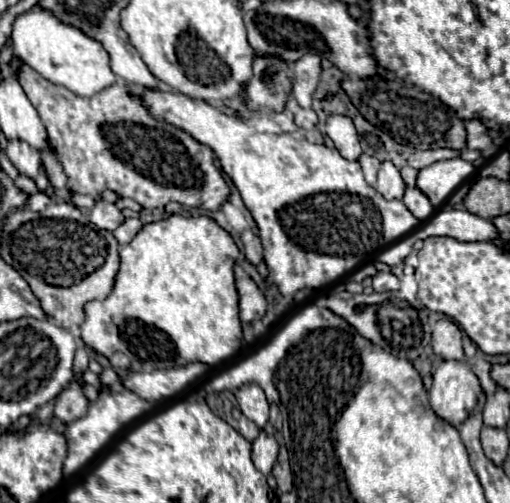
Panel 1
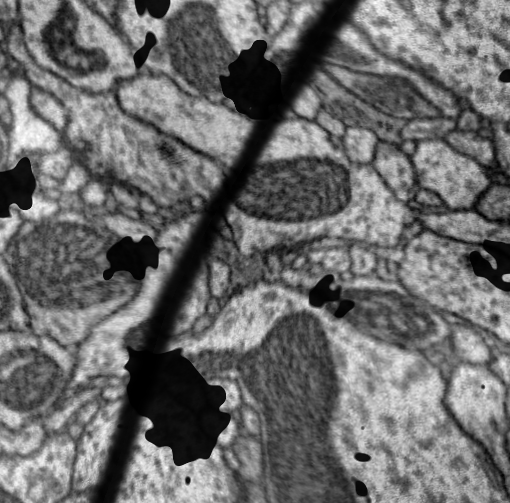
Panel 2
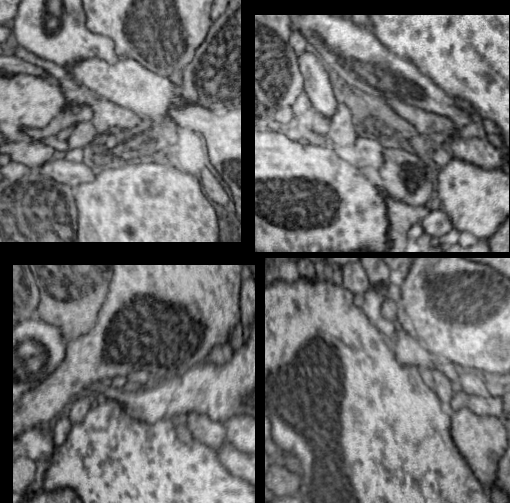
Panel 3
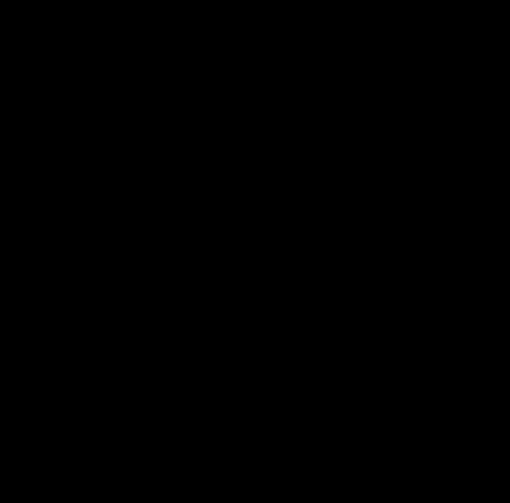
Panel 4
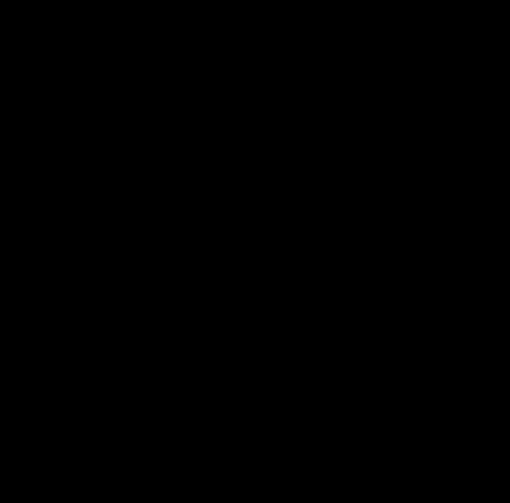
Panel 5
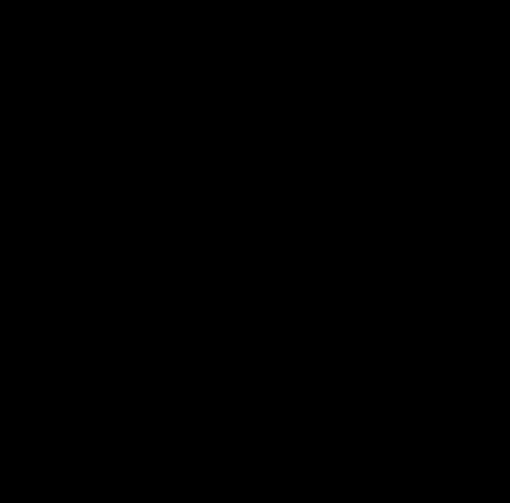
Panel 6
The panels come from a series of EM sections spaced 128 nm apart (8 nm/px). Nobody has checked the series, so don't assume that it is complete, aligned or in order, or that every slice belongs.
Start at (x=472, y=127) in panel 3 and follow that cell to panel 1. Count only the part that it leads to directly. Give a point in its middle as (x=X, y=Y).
(x=421, y=160)

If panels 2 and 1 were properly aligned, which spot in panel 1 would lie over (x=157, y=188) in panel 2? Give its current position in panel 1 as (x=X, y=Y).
(x=142, y=180)

